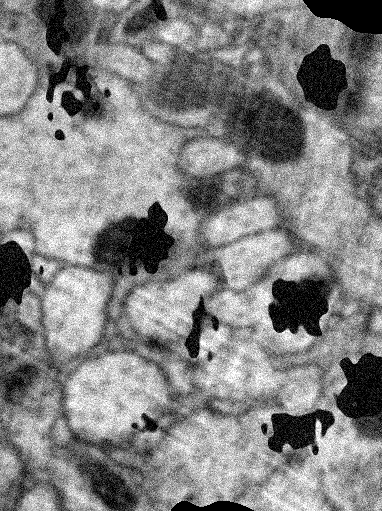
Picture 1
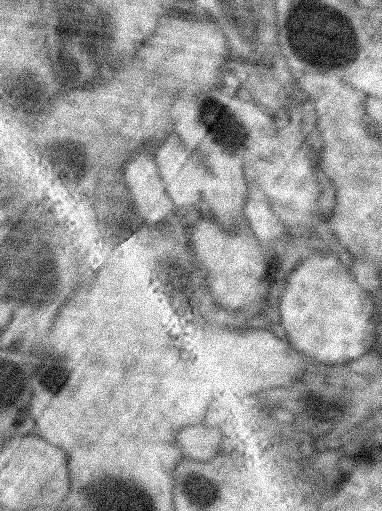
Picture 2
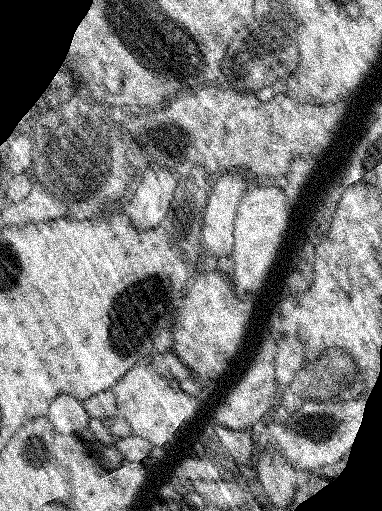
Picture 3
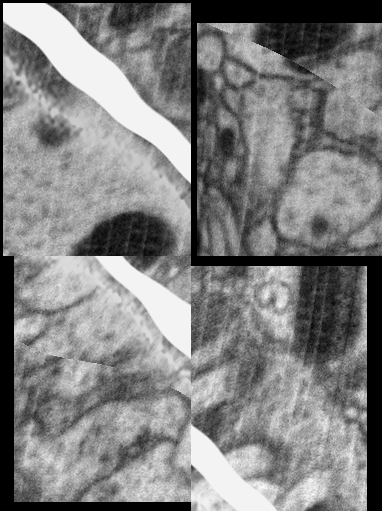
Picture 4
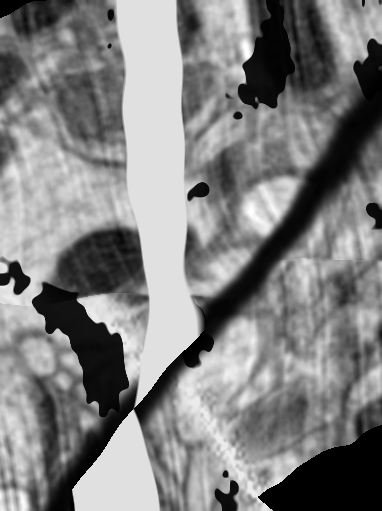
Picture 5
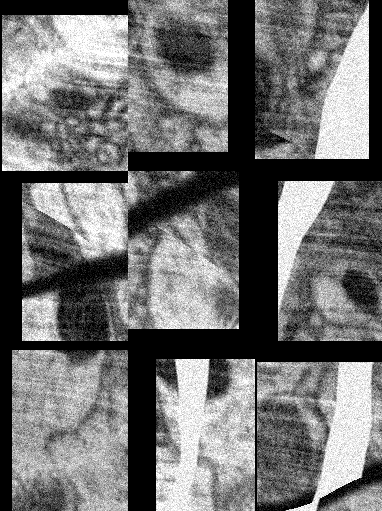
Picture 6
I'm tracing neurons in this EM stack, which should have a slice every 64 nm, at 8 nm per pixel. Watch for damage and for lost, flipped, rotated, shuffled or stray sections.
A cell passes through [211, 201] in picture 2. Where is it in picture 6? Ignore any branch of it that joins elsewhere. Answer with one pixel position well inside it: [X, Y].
[97, 201]

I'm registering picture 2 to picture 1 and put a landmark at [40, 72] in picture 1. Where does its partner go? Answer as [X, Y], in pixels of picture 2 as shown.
[21, 434]

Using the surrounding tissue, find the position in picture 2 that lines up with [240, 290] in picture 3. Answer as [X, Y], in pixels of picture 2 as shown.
[225, 216]

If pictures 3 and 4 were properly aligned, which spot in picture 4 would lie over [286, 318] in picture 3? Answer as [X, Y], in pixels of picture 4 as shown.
[19, 434]

